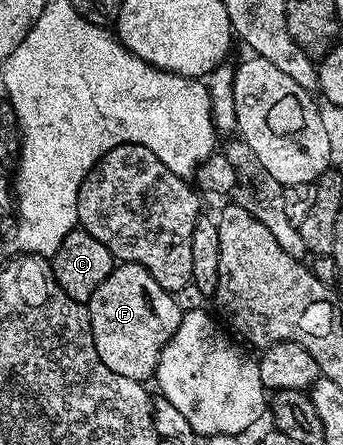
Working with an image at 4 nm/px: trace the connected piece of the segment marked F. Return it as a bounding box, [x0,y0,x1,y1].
[88,263,183,382]

